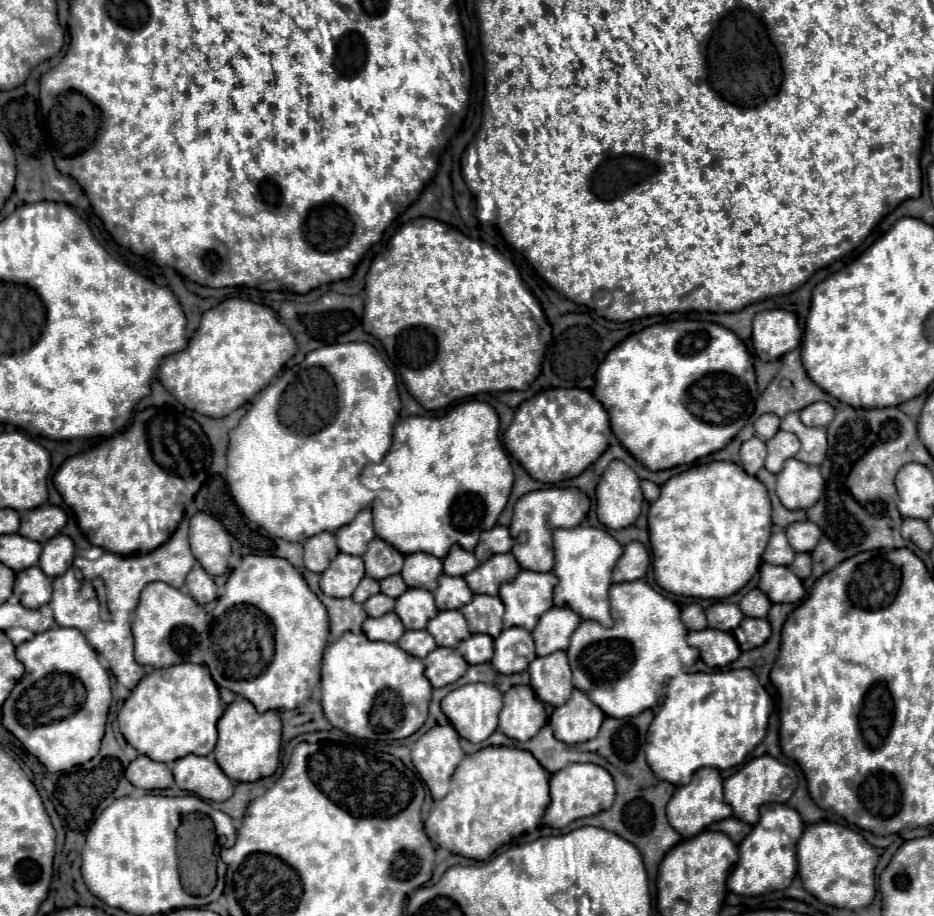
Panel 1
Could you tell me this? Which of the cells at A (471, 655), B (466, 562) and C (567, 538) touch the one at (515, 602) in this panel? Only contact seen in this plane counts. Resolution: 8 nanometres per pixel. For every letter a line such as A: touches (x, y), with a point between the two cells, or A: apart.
A: apart
B: apart
C: touches (554, 586)

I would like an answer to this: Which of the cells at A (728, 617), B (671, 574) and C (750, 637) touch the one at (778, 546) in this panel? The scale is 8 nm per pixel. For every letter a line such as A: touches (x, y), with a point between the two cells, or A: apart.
A: apart
B: touches (766, 544)
C: apart

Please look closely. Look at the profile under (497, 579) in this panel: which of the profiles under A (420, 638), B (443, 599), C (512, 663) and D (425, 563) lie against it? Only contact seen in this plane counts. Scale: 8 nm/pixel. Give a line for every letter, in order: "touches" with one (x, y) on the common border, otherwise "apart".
A: apart
B: touches (467, 585)
C: apart
D: apart

